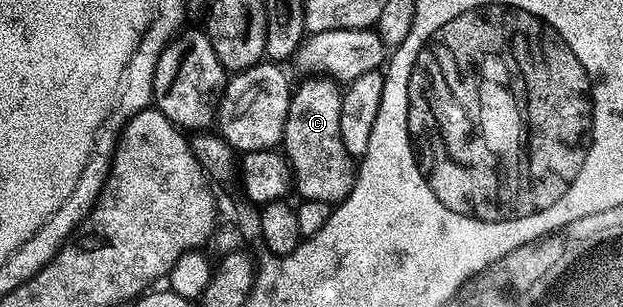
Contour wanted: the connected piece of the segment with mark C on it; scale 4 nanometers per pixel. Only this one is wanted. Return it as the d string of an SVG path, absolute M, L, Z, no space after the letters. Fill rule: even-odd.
M307 79L303 86L296 88L291 94L289 111L285 119L285 131L281 142L282 152L291 162L293 185L299 189L299 197L305 201L326 201L338 203L343 201L353 191L357 172L356 158L345 147L341 139L341 89L336 82L330 79Z

